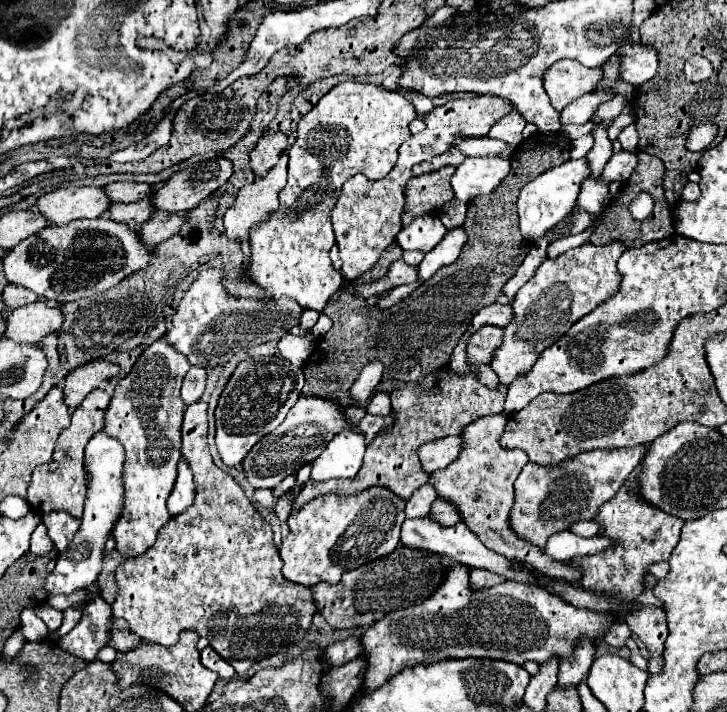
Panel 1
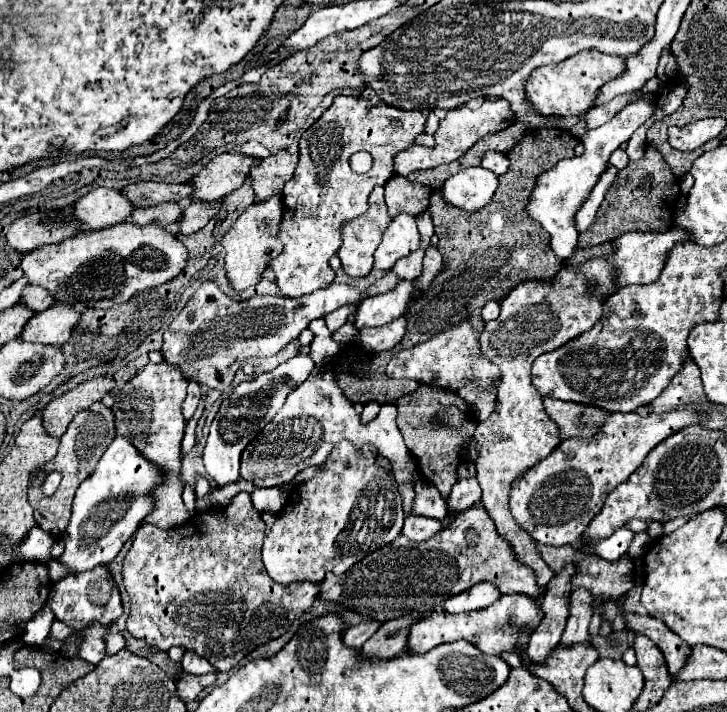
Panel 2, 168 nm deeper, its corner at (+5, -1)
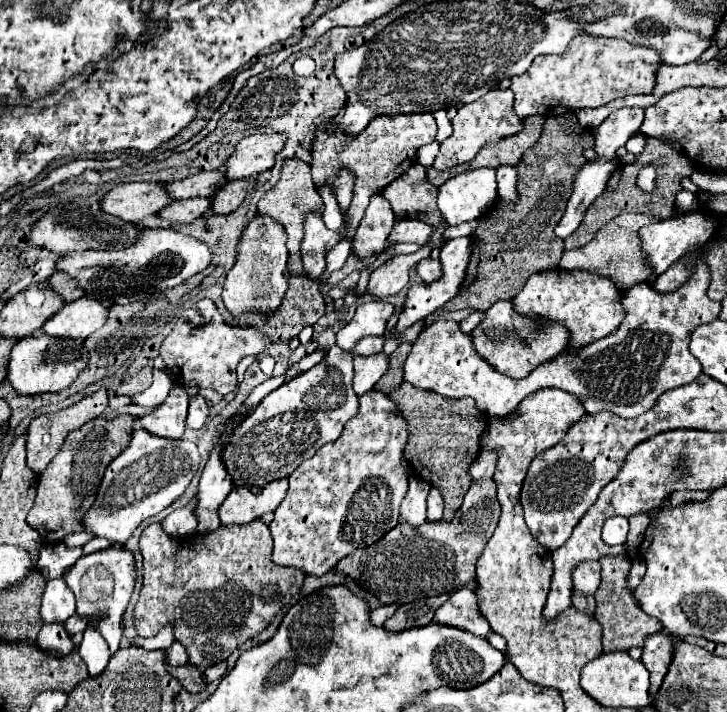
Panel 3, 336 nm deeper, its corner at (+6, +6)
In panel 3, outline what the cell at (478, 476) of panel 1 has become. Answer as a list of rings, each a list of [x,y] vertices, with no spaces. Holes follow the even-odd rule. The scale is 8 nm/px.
[[[608,555],[600,559],[601,584],[594,594],[596,609],[594,619],[602,625],[602,647],[604,651],[616,651],[616,649],[632,649],[642,647],[644,639],[658,633],[662,629],[662,623],[654,617],[642,613],[638,603],[632,597],[632,591],[628,589],[628,573],[630,573],[630,559],[626,555]]]

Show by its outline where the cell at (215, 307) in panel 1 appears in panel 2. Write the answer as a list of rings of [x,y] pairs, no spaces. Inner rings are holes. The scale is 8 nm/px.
[[[209,278],[199,284],[185,308],[165,330],[161,354],[167,362],[179,366],[187,380],[225,390],[245,358],[277,354],[285,344],[295,340],[313,318],[323,318],[341,306],[357,306],[365,296],[357,286],[333,282],[319,292],[299,298],[253,296],[249,300],[233,300],[221,290],[215,278]]]

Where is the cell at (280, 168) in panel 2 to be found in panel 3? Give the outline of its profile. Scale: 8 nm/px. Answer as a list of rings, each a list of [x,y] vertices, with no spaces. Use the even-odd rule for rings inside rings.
[[[288,159],[284,161],[284,169],[282,169],[282,177],[278,181],[278,185],[268,191],[260,203],[258,203],[258,213],[274,217],[274,221],[278,221],[284,229],[286,229],[286,247],[288,247],[288,275],[306,275],[302,273],[302,257],[300,257],[300,241],[304,237],[304,225],[302,221],[306,219],[306,213],[318,213],[322,215],[322,199],[316,191],[316,185],[310,177],[310,165],[300,161],[300,159]]]

